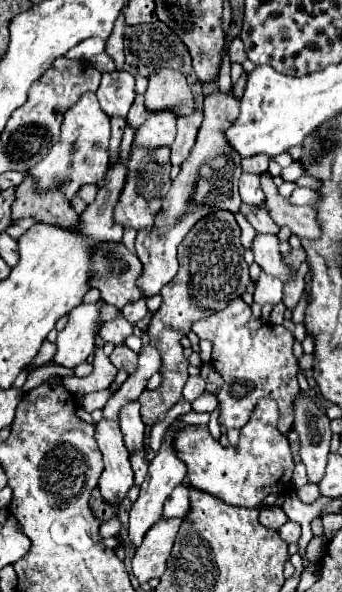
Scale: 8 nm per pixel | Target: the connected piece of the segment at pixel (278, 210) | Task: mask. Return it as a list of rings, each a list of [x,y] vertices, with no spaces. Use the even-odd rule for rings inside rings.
[[[269,173],[261,175],[261,185],[265,191],[265,203],[269,207],[269,215],[273,221],[283,227],[287,225],[295,235],[301,239],[315,239],[321,235],[319,223],[317,223],[317,213],[313,207],[295,207],[291,205],[285,197],[277,193],[277,187],[273,183],[273,177]]]

